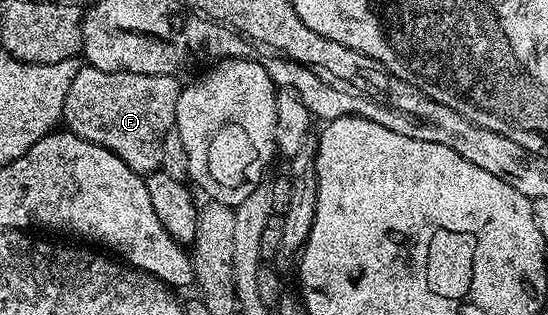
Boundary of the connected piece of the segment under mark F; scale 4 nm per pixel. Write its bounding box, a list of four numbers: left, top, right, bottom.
[63,66,182,177]

